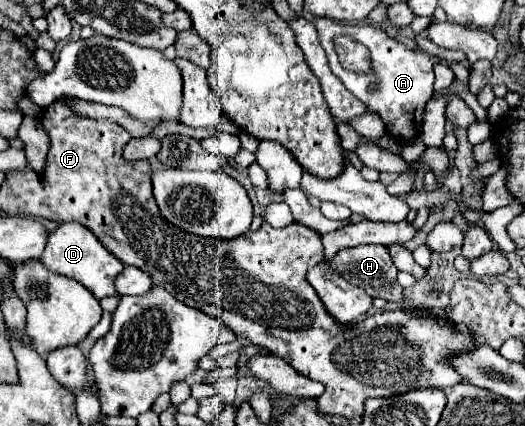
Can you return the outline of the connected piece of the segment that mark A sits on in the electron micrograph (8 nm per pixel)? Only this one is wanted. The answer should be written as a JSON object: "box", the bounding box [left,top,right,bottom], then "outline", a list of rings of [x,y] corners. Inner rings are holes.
{"box":[313,16,435,142],"outline":[[[317,16],[313,20],[313,24],[319,34],[319,42],[325,50],[325,56],[329,60],[331,72],[345,84],[347,90],[351,90],[353,96],[357,96],[359,100],[369,104],[371,110],[379,112],[379,116],[385,122],[387,132],[391,136],[395,136],[401,142],[413,140],[421,132],[423,110],[425,110],[425,104],[433,96],[435,74],[433,74],[431,58],[425,52],[417,52],[417,50],[407,48],[405,44],[391,38],[383,28],[373,26],[373,24],[347,24],[347,22],[339,22],[335,18],[327,18],[327,16]],[[339,34],[347,34],[347,36],[355,38],[357,42],[363,42],[369,48],[371,60],[373,60],[373,70],[375,70],[373,76],[353,74],[353,72],[347,72],[341,68],[341,64],[337,60],[335,46],[333,46],[333,38]],[[373,86],[375,86],[375,90],[371,92]]]}

